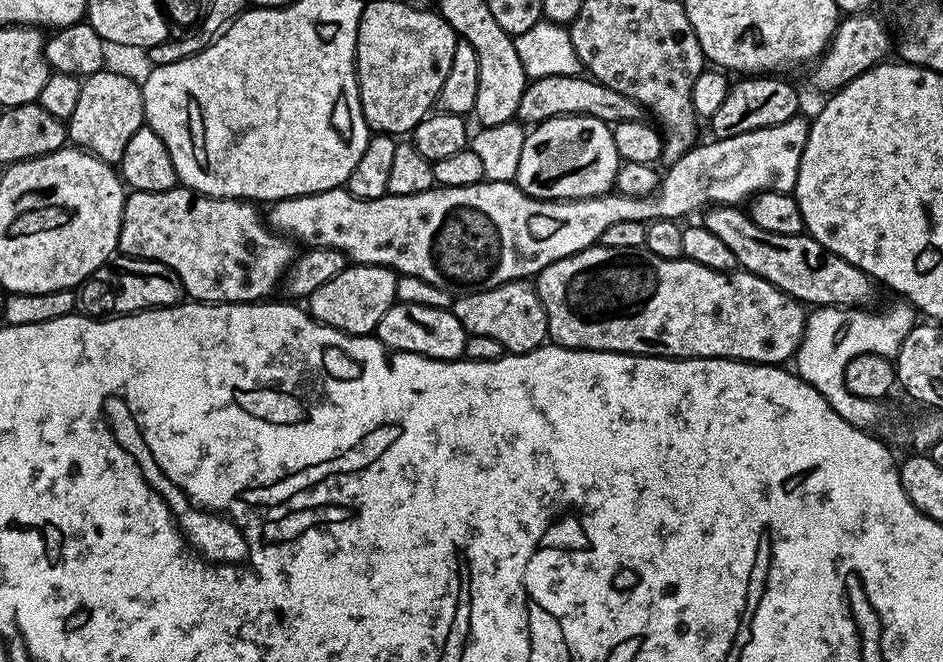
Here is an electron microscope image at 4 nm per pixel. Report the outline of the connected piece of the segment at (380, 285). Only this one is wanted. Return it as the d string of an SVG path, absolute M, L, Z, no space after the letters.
M353 263L338 278L330 278L323 286L318 286L314 294L310 294L306 301L306 311L320 324L337 328L351 336L366 336L375 333L382 314L390 310L392 304L397 303L396 291L398 282L397 272L381 264Z

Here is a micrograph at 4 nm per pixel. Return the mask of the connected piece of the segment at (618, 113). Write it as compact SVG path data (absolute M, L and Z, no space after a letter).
M581 74L577 76L538 77L524 87L522 102L518 102L517 117L525 125L535 126L555 116L593 116L610 126L622 122L644 120L645 109L634 98L602 85L596 79Z

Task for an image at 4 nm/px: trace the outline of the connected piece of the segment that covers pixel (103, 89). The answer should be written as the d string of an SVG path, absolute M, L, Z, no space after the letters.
M105 70L93 76L83 77L82 94L78 94L78 103L74 114L66 122L68 139L75 147L89 152L102 162L119 165L126 146L138 130L145 127L144 90L128 76L120 72Z

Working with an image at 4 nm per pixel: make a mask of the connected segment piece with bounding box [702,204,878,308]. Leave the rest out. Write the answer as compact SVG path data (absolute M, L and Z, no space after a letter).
M730 204L709 207L703 213L702 223L713 234L718 234L719 240L734 253L737 265L743 271L753 272L805 306L858 308L871 305L876 296L877 285L861 268L826 250L807 234L787 236L762 230L743 207Z

